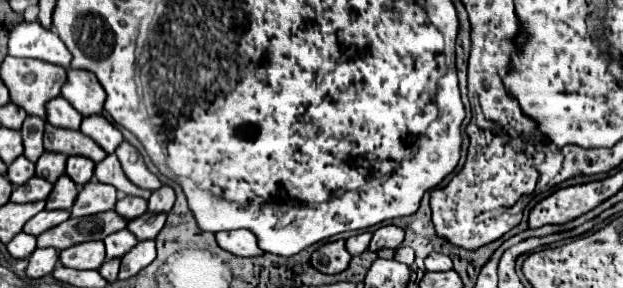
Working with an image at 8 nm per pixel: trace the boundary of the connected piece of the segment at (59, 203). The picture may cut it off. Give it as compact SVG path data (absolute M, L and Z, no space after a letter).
M65 174L55 182L53 192L47 198L45 210L69 210L77 198L77 192L79 188L75 188L75 184L71 184L71 180L67 180L67 174Z

